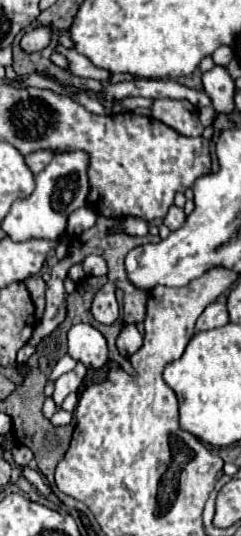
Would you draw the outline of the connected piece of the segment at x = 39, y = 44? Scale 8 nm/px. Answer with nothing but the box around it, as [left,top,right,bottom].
[21,27,49,51]

